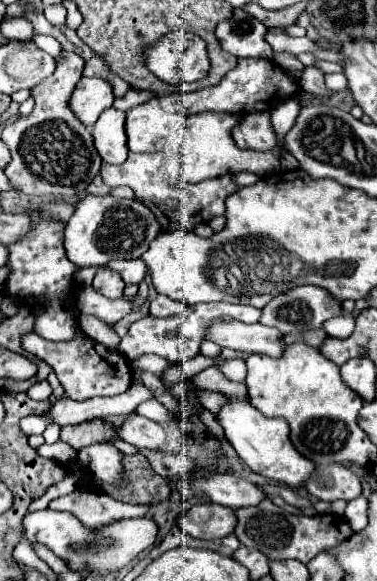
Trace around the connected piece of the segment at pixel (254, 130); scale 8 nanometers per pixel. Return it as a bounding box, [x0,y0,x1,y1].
[232,112,276,150]

